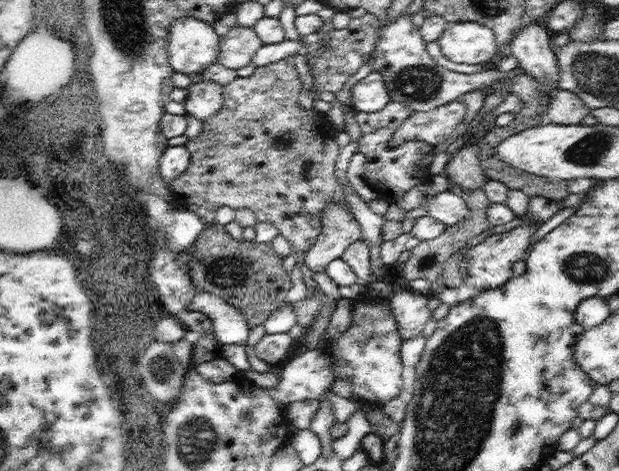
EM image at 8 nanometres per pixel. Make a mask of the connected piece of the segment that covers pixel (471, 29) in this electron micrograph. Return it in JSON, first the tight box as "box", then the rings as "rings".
{"box":[437,22,497,66],"rings":[[[475,22],[447,24],[437,42],[441,46],[443,58],[455,64],[471,64],[471,66],[489,64],[489,60],[497,50],[493,32]]]}

